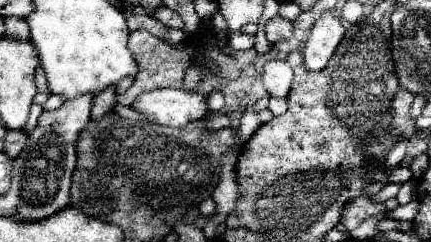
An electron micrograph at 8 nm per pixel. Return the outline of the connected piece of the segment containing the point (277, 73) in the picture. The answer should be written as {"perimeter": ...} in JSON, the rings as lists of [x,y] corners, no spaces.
{"perimeter":[[[270,60],[260,72],[260,80],[270,96],[284,98],[290,92],[292,68],[284,60]]]}

